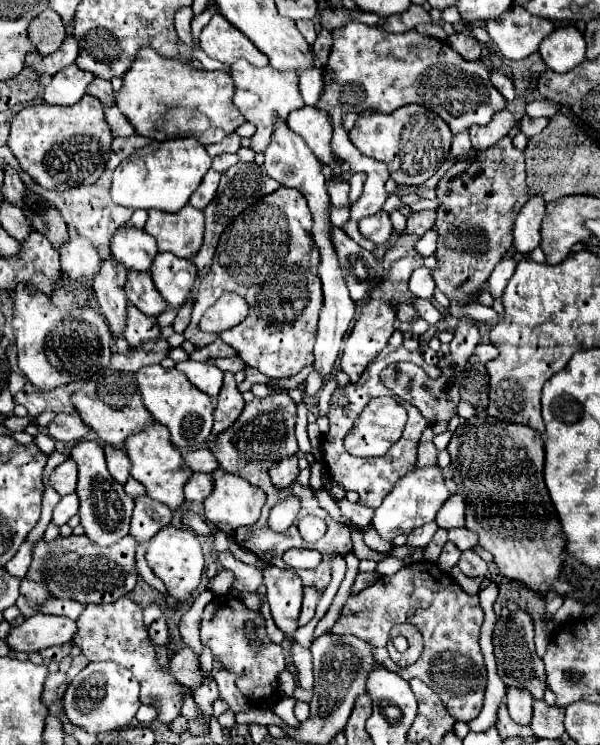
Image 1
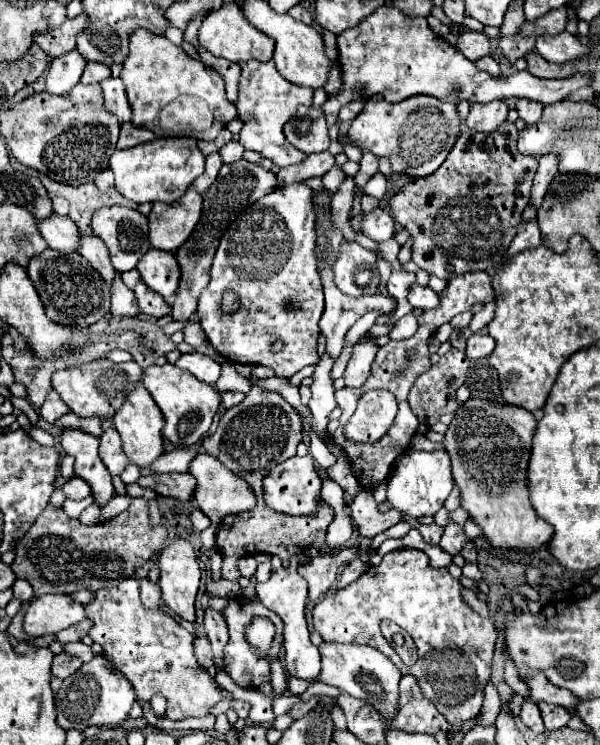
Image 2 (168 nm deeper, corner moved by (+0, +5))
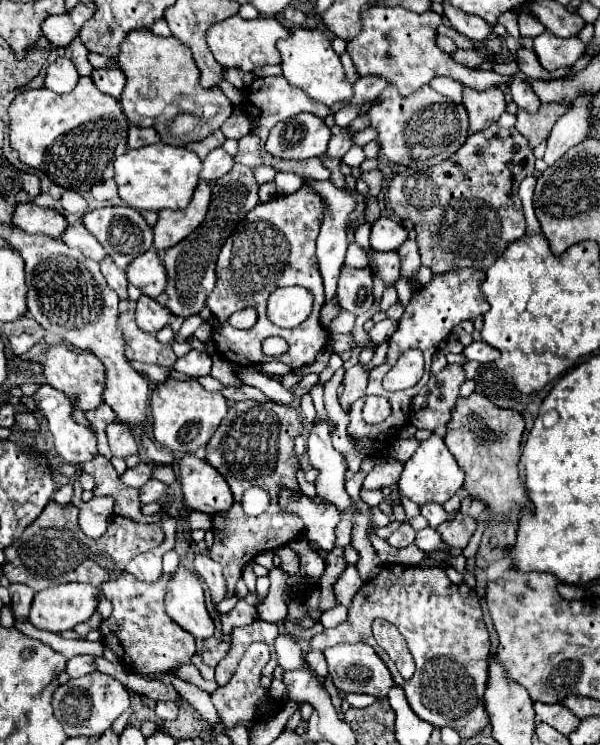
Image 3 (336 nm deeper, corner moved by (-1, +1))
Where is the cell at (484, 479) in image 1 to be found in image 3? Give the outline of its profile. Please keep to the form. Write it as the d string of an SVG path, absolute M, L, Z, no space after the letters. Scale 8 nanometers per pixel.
M472 393L466 399L460 397L452 411L452 419L446 425L444 441L454 453L460 469L466 473L466 493L472 499L484 501L496 519L504 519L512 513L520 515L524 509L532 509L516 469L522 453L522 433L524 419L518 411L496 407L478 393Z

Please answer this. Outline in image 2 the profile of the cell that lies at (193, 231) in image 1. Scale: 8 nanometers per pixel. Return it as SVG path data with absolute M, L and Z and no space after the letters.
M191 185L175 203L153 203L149 213L149 241L153 247L173 251L187 241L201 217L201 195Z

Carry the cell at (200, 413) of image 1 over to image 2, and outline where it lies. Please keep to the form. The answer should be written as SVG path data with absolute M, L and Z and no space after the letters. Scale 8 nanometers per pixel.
M169 363L163 367L153 365L145 369L143 385L153 395L157 407L165 417L165 427L161 431L163 437L177 447L197 445L201 441L201 435L207 433L207 429L211 427L215 413L219 411L219 405L221 405L219 391L207 383L201 383L197 377L179 369L177 365L169 365Z

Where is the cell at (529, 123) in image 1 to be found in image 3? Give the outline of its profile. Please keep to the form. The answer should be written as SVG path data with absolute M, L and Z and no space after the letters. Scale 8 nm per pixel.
M512 77L512 83L510 83L510 93L512 93L512 99L514 103L528 111L528 113L534 113L534 109L540 105L538 97L534 95L534 91L520 79L520 77Z

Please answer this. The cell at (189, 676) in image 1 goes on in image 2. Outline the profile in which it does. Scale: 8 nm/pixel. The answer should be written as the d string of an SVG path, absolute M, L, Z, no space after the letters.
M201 636L195 639L195 655L203 669L209 669L213 665L213 651L211 651L211 643L207 637Z

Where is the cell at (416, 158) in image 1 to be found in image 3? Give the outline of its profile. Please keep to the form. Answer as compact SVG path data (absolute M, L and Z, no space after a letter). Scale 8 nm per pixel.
M388 85L366 115L370 117L370 127L378 131L376 143L382 155L404 167L428 169L428 165L438 165L452 157L468 137L468 115L464 105L450 101L430 85L420 87L408 97L402 97L396 87Z

